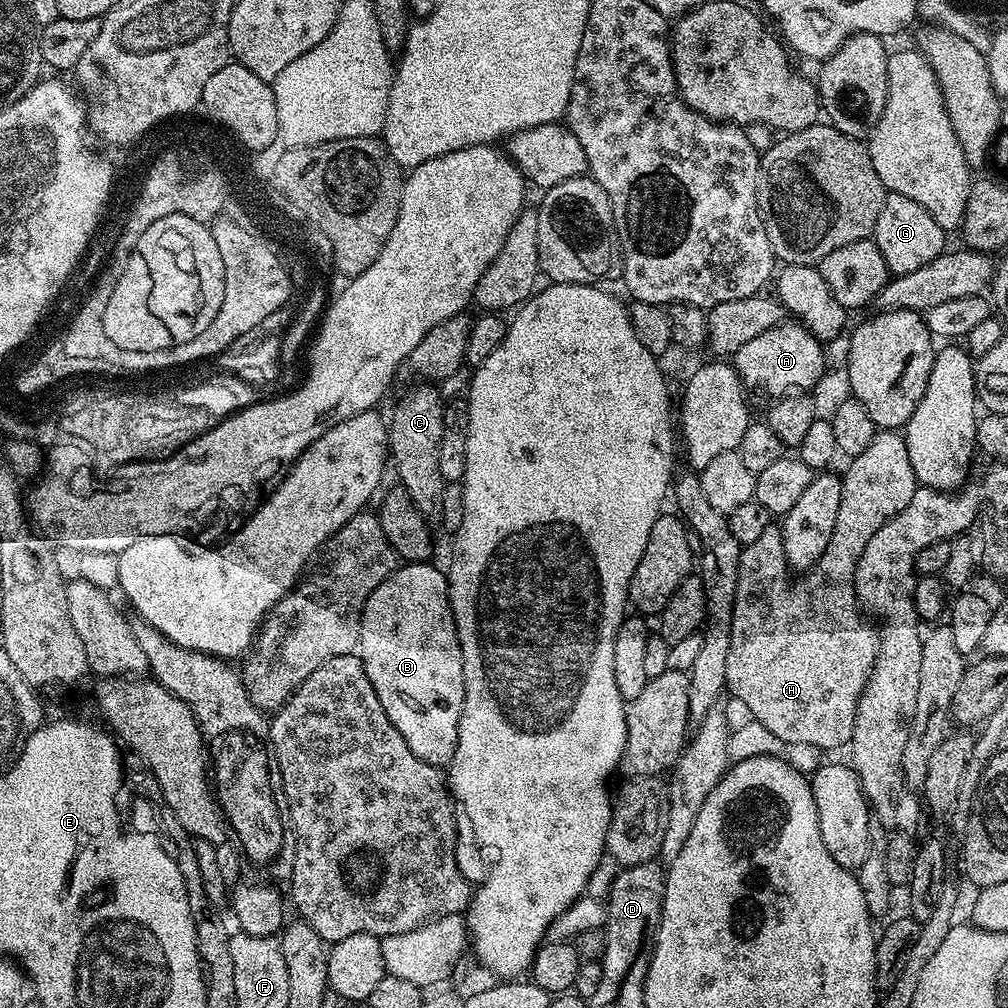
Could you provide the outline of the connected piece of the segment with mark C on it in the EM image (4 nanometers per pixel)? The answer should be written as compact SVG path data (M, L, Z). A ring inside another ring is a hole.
M424 382L421 388L412 388L396 404L388 424L388 451L391 463L396 463L399 487L405 488L414 498L414 504L424 516L439 517L445 481L438 468L438 450L442 446L445 397L440 397L439 387Z

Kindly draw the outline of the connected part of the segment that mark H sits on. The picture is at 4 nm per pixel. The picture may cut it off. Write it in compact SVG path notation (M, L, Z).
M877 431L876 436L870 442L870 446L866 446L866 450L862 450L862 454L851 457L847 463L848 469L842 472L844 482L842 486L842 506L838 506L838 522L834 522L834 534L830 534L830 542L822 554L822 558L818 558L818 562L814 567L803 573L801 580L804 581L800 584L800 592L788 592L787 576L790 576L790 569L788 561L784 559L779 551L770 553L764 560L765 538L758 538L752 544L743 545L740 554L740 565L738 566L738 590L734 598L734 622L730 626L730 655L726 657L727 691L730 694L732 691L733 698L748 711L747 715L751 719L762 722L762 726L766 726L766 730L770 730L770 734L782 738L782 742L806 742L808 746L814 746L821 750L840 748L843 744L845 747L851 741L860 695L866 686L868 676L872 673L872 667L876 661L876 651L880 645L879 631L867 624L869 621L862 615L860 604L856 601L854 574L858 566L858 558L862 558L862 550L866 546L866 542L870 542L870 538L874 538L874 534L878 534L878 530L882 530L884 523L890 518L894 518L894 514L898 514L898 510L902 510L907 506L910 498L914 498L918 487L914 466L910 466L910 450L906 450L906 442L899 431Z

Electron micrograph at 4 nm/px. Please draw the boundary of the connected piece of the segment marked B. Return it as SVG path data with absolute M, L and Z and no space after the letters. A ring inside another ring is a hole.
M405 563L370 594L360 619L358 655L386 718L406 738L406 746L426 762L447 766L458 746L464 675L462 650L448 601L448 578L434 565Z

